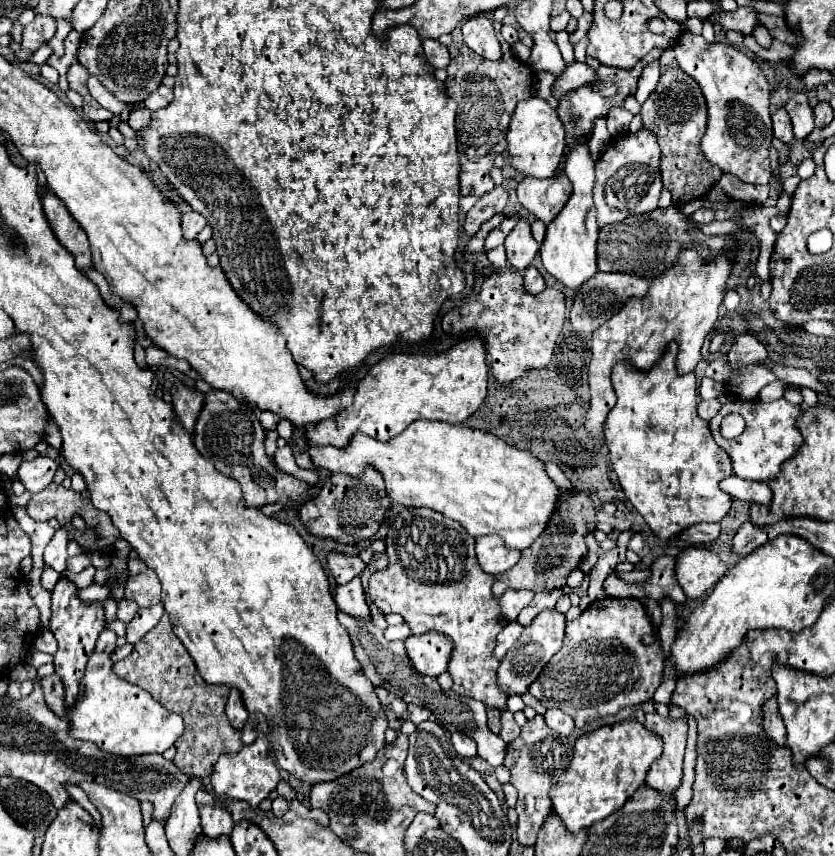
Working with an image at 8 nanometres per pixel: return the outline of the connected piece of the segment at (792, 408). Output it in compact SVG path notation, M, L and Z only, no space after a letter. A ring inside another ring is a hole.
M778 399L774 403L762 403L762 401L730 401L726 405L722 405L722 409L718 411L718 415L710 421L710 431L714 441L728 451L732 465L734 465L734 473L742 479L750 479L750 481L770 481L774 479L780 469L782 463L792 459L796 455L796 451L802 447L804 439L800 435L800 429L796 425L798 417L800 417L800 407L788 403L786 399ZM730 413L740 413L746 417L746 429L742 435L738 435L736 439L724 439L720 435L720 423L726 415Z

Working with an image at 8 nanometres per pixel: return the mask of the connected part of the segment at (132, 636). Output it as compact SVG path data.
M156 603L152 607L146 609L138 609L138 613L134 615L134 619L126 625L126 641L130 645L136 645L164 615L164 605Z

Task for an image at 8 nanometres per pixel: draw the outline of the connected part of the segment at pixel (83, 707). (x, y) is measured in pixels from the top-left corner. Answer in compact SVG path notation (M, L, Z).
M102 631L98 647L94 649L90 663L86 665L86 675L82 679L82 695L78 697L68 719L72 721L72 737L96 743L104 751L116 755L144 755L144 753L164 753L172 747L184 731L182 717L164 709L154 697L136 687L128 685L112 671L110 653L114 651L117 635L112 631Z

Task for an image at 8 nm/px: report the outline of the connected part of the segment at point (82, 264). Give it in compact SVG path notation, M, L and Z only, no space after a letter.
M48 191L46 197L42 199L42 207L44 207L44 215L48 219L52 233L56 235L60 245L64 249L68 249L68 253L72 253L78 269L82 273L86 273L92 267L92 253L90 253L88 237L78 227L78 223L68 215L68 211L60 203L60 199L56 199L52 195L52 191Z

